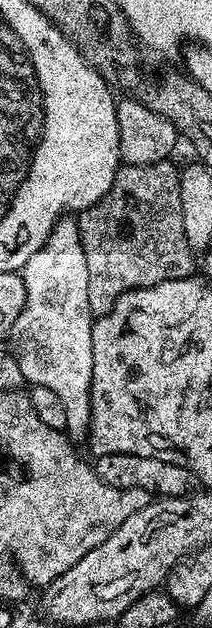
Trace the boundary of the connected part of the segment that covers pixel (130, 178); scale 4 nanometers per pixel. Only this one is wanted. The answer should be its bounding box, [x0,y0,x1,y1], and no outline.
[79,163,196,317]

